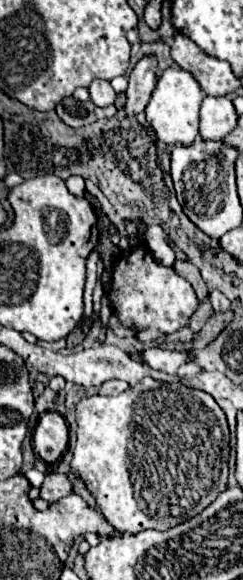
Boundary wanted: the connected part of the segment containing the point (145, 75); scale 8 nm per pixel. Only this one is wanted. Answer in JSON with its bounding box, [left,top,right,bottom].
[126,56,156,116]

